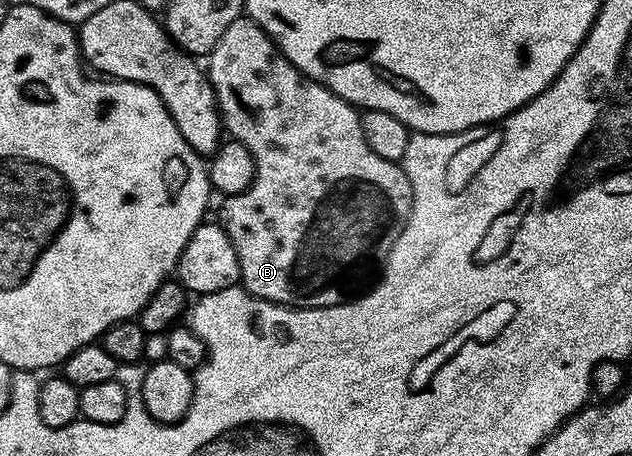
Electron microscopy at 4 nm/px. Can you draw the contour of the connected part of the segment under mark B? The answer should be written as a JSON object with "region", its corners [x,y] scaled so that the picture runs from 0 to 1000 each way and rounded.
{"region":[[[381,35],[369,44],[362,61],[356,61],[350,88],[343,88],[337,114],[326,129],[324,160],[340,195],[340,217],[347,221],[347,248],[358,292],[370,309],[388,316],[403,353],[400,404],[388,421],[364,428],[354,441],[359,445],[353,452],[353,478],[350,476],[353,502],[358,504],[362,526],[369,526],[369,544],[375,544],[378,605],[384,634],[399,654],[418,654],[422,662],[438,662],[443,671],[462,675],[535,671],[536,664],[551,660],[563,643],[562,625],[573,614],[574,601],[585,596],[587,581],[592,575],[604,577],[611,568],[612,555],[620,548],[625,529],[631,524],[631,513],[644,491],[644,476],[650,469],[647,386],[633,357],[609,351],[597,342],[590,325],[584,325],[578,307],[570,243],[521,193],[509,189],[506,180],[494,180],[481,171],[473,151],[435,103],[435,90],[405,48],[399,48],[396,37]]]}

